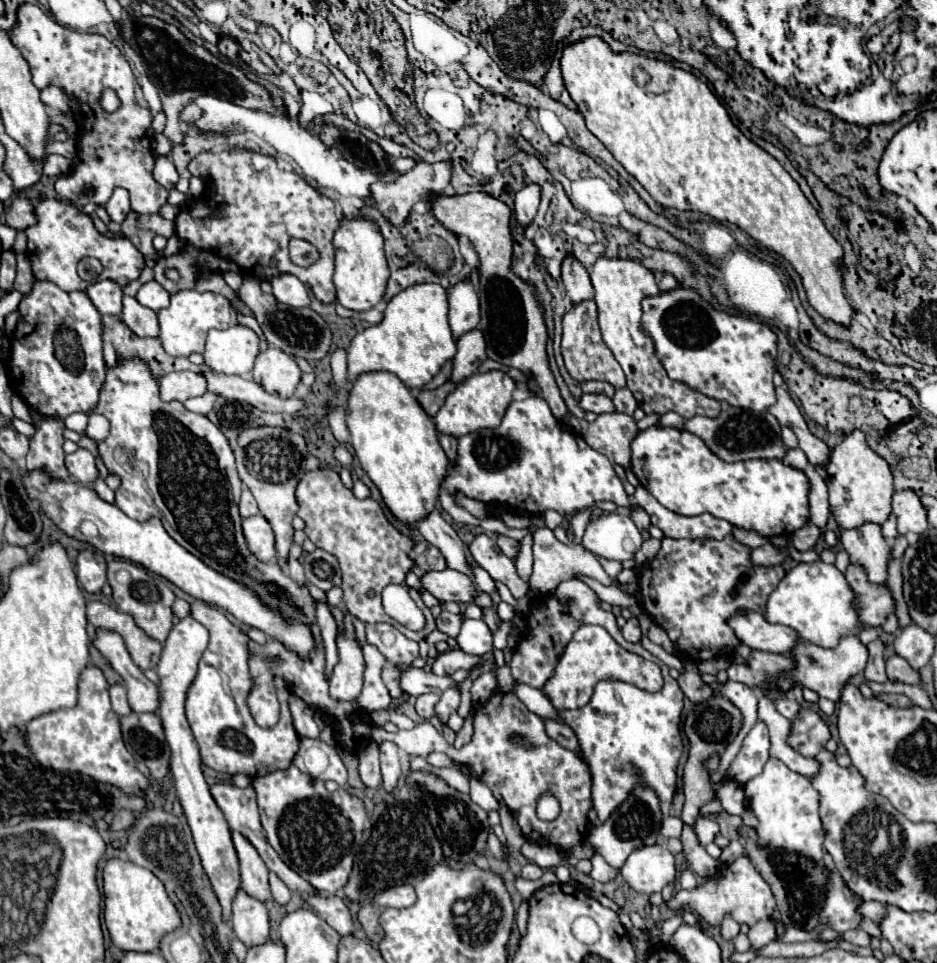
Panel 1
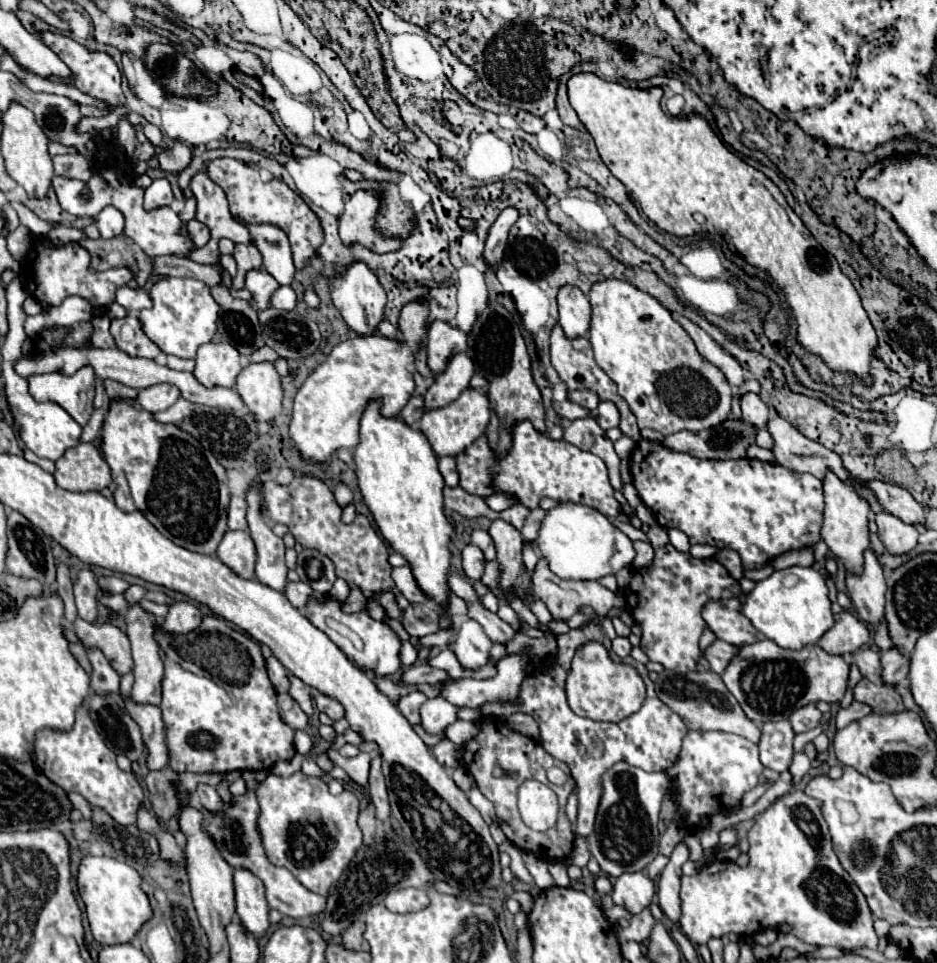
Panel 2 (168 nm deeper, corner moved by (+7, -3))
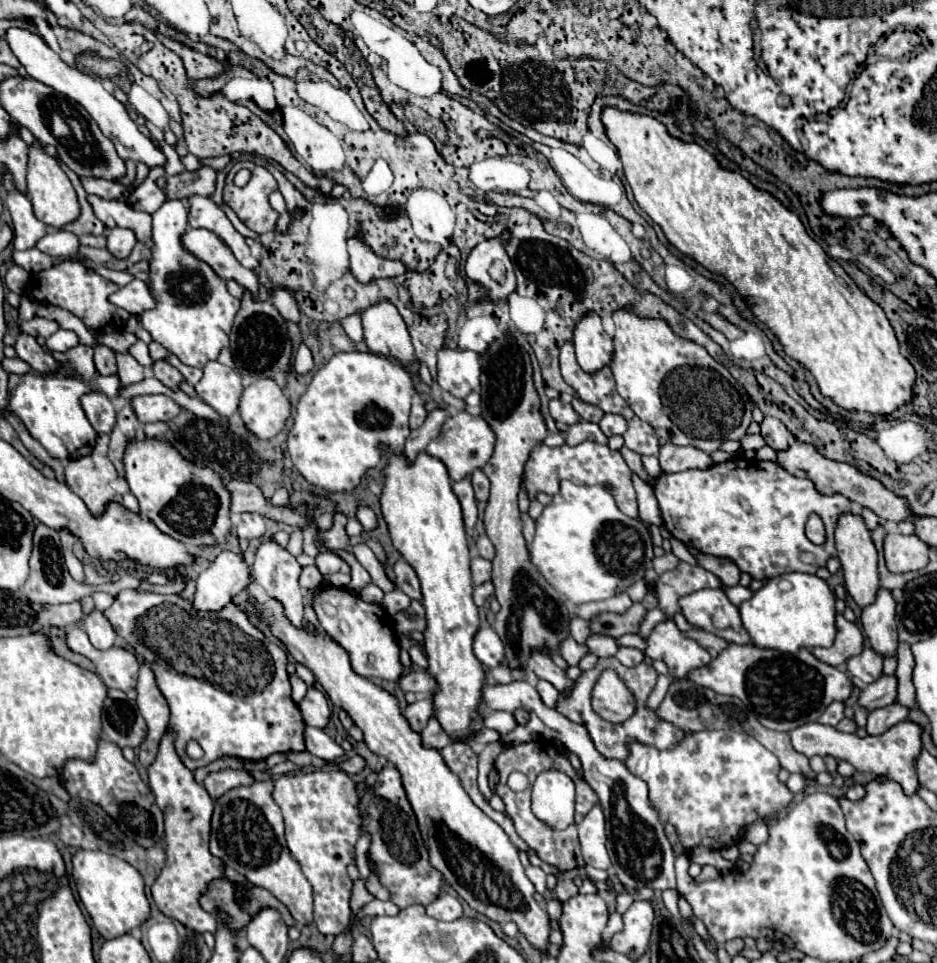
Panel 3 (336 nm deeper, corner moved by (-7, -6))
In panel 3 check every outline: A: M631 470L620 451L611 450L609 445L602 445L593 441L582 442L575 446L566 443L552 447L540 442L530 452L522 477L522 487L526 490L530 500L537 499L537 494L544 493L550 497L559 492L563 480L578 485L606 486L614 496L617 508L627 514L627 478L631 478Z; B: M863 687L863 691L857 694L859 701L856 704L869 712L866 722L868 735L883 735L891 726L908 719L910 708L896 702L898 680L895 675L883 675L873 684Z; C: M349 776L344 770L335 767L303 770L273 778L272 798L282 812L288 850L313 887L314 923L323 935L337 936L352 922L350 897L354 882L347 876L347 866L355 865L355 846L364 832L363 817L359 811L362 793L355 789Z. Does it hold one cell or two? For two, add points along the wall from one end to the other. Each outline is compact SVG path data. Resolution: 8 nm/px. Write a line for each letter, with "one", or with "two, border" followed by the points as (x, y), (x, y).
A: one
B: two, border (895, 702), (889, 703), (886, 706), (876, 707), (869, 713)
C: one

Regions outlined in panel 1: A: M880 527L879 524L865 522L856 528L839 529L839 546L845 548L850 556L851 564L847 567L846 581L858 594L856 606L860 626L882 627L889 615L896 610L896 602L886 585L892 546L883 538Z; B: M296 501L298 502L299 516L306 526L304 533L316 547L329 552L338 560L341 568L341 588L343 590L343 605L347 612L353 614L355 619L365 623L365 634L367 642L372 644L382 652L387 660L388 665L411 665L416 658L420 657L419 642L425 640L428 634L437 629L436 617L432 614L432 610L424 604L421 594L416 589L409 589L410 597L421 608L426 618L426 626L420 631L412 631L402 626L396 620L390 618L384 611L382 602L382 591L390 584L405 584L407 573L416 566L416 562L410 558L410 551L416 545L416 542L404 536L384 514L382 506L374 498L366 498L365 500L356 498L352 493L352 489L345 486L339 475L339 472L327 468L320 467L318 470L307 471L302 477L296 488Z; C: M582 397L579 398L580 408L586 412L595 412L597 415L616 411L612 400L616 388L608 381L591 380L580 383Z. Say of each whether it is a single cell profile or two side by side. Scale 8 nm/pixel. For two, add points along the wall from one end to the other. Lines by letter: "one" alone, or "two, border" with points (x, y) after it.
A: two, border (851, 563), (861, 565), (871, 581), (885, 583)
B: two, border (365, 623), (390, 623), (405, 635), (418, 642)
C: two, border (582, 393), (604, 393), (610, 397)

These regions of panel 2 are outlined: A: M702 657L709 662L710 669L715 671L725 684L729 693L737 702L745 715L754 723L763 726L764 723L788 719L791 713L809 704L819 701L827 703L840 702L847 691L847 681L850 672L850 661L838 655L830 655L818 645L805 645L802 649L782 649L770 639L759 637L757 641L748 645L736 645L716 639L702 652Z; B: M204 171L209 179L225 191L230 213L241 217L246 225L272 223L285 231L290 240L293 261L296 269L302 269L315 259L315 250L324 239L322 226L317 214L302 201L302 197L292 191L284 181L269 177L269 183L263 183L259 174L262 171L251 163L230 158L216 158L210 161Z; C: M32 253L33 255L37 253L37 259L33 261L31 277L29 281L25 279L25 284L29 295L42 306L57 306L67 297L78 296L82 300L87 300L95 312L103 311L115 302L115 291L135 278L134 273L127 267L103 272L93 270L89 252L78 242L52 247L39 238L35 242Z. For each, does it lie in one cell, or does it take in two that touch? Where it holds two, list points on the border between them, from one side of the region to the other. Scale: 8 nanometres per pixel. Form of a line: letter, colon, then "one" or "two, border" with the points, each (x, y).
A: two, border (738, 648), (728, 662), (718, 674)
B: one
C: one

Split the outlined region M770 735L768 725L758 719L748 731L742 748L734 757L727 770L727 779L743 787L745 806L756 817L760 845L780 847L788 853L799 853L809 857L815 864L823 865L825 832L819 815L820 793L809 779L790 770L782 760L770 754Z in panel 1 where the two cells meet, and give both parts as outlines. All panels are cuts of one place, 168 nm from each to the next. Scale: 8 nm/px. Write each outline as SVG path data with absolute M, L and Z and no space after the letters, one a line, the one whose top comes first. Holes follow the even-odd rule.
M758 719L746 734L742 748L728 767L726 778L743 787L745 782L762 773L765 762L771 755L770 747L768 725Z
M770 755L762 773L743 784L745 806L756 817L760 845L780 847L788 853L809 857L815 864L823 865L825 832L819 815L820 793L809 779L790 770L782 760Z

